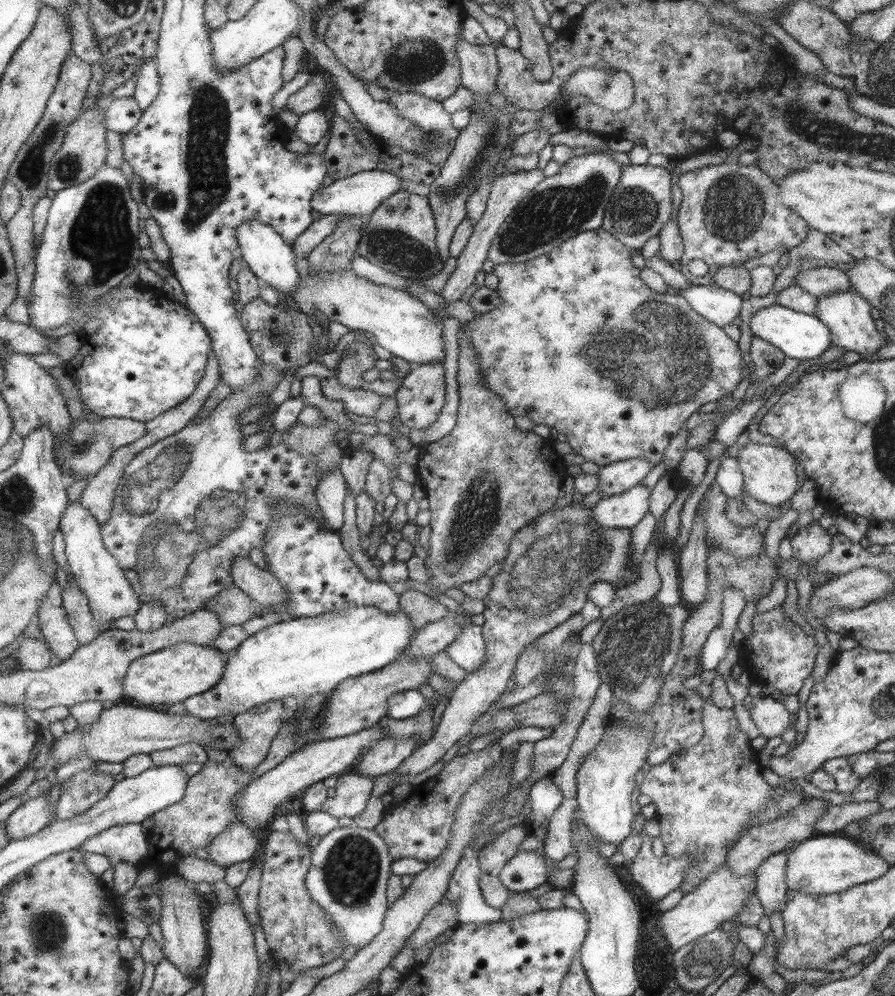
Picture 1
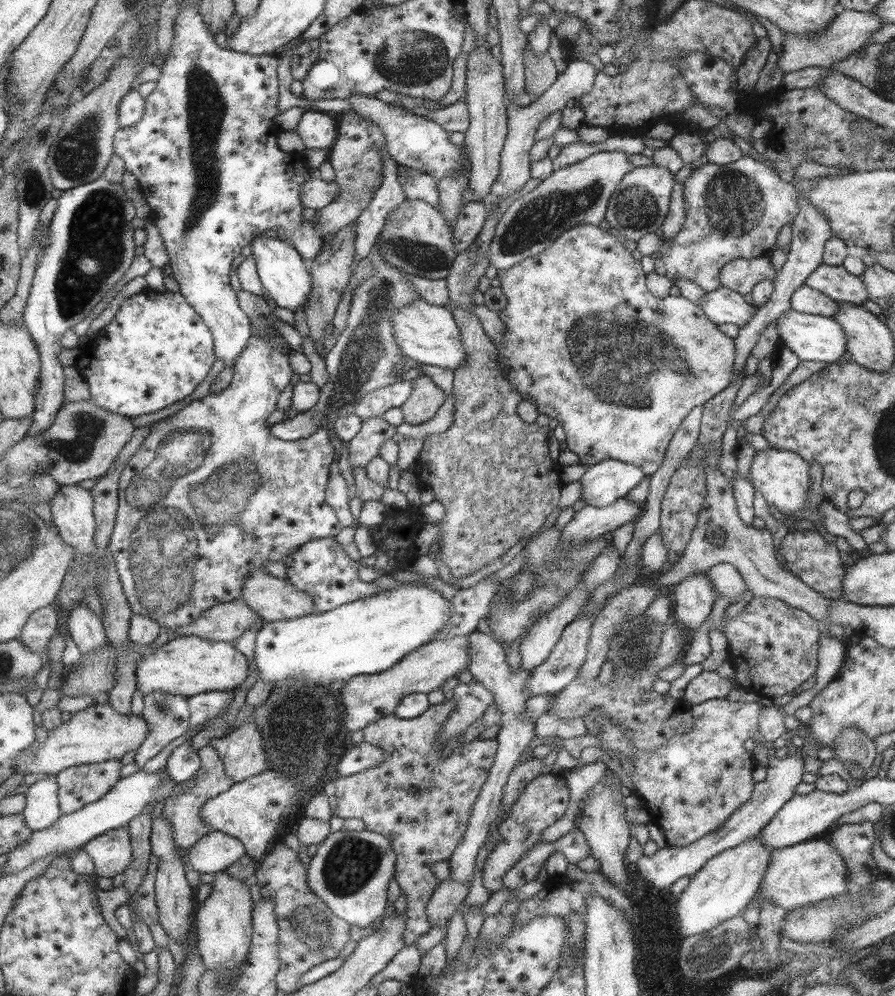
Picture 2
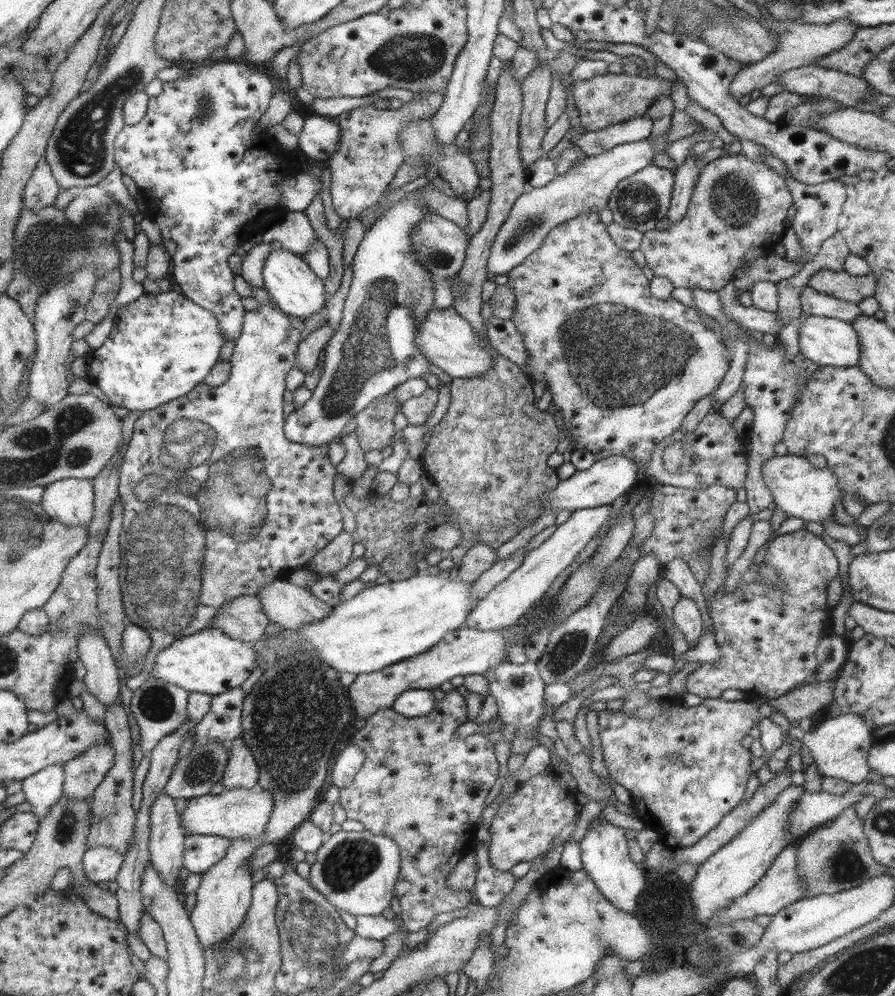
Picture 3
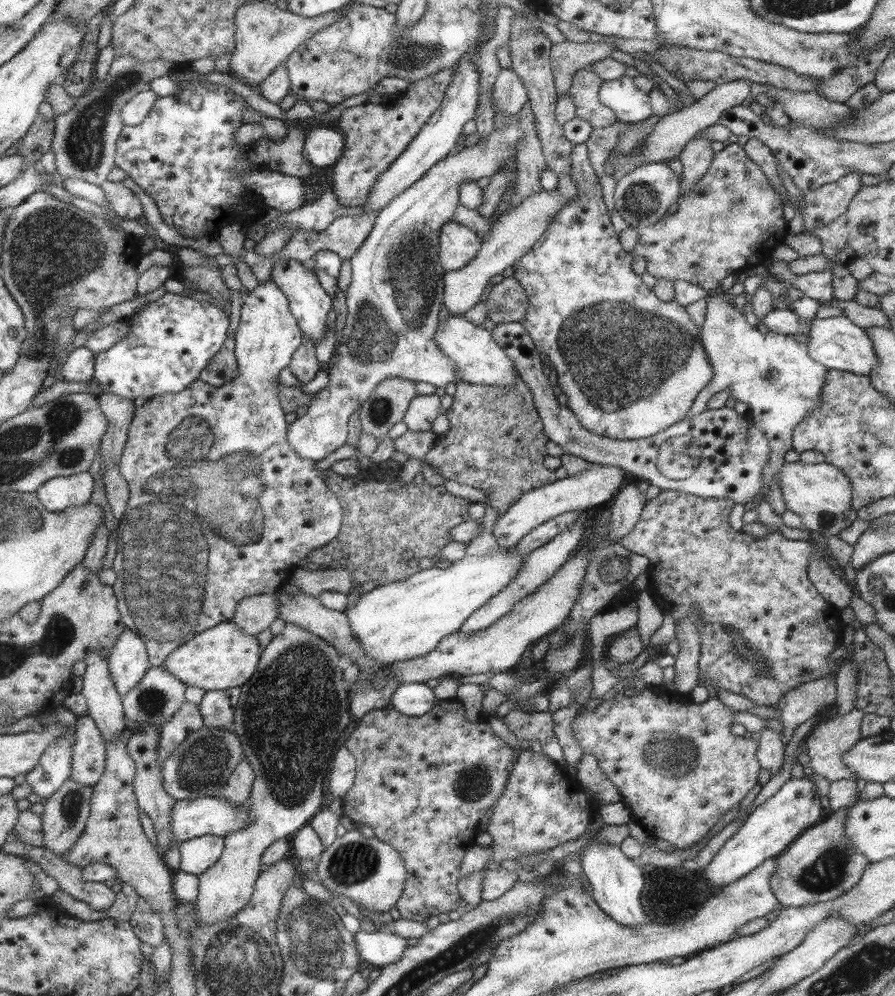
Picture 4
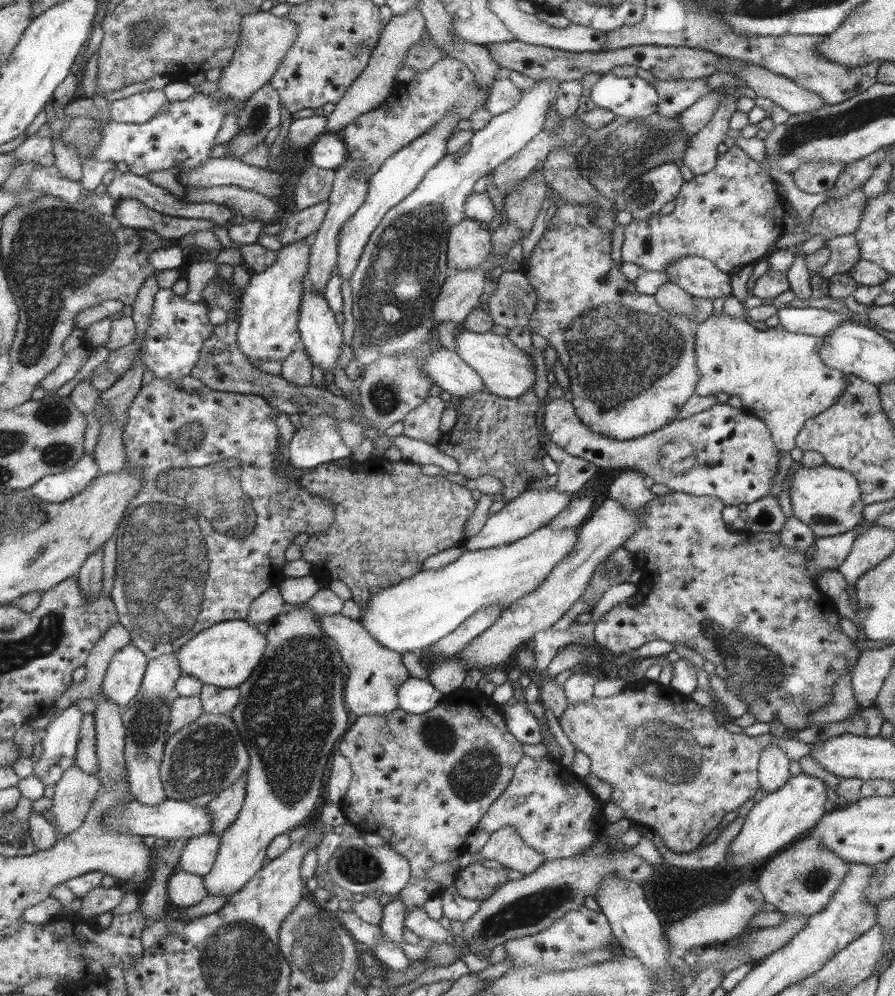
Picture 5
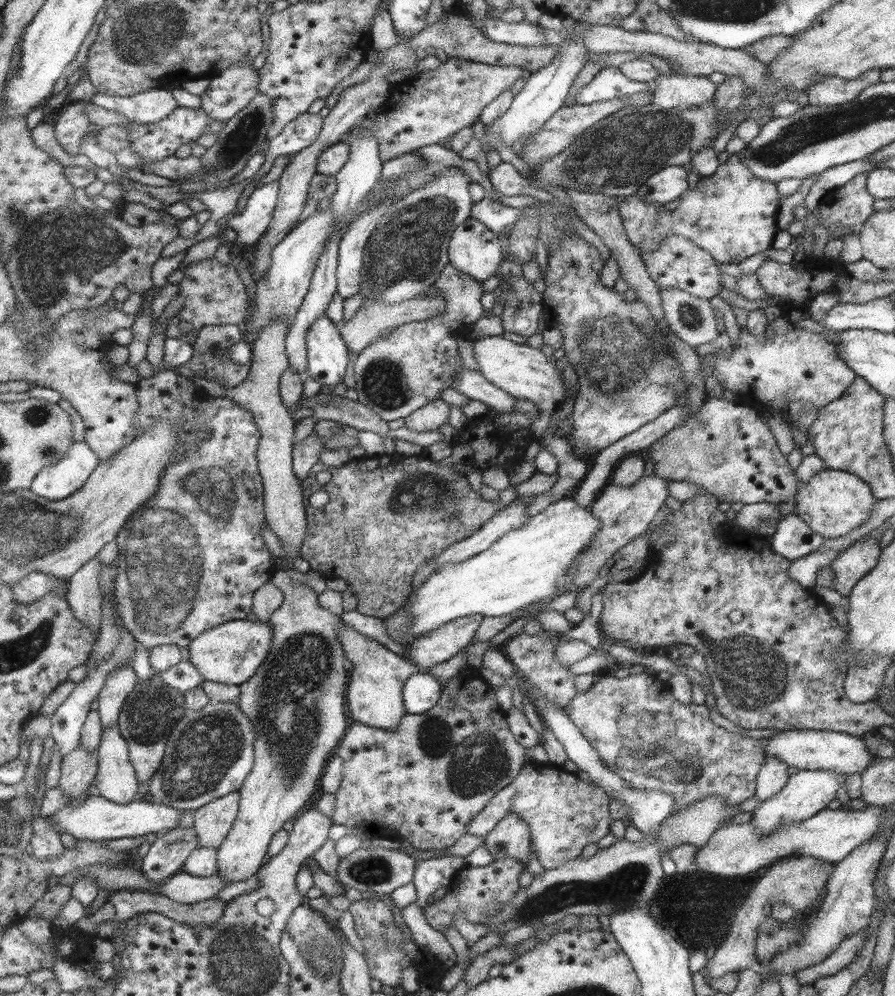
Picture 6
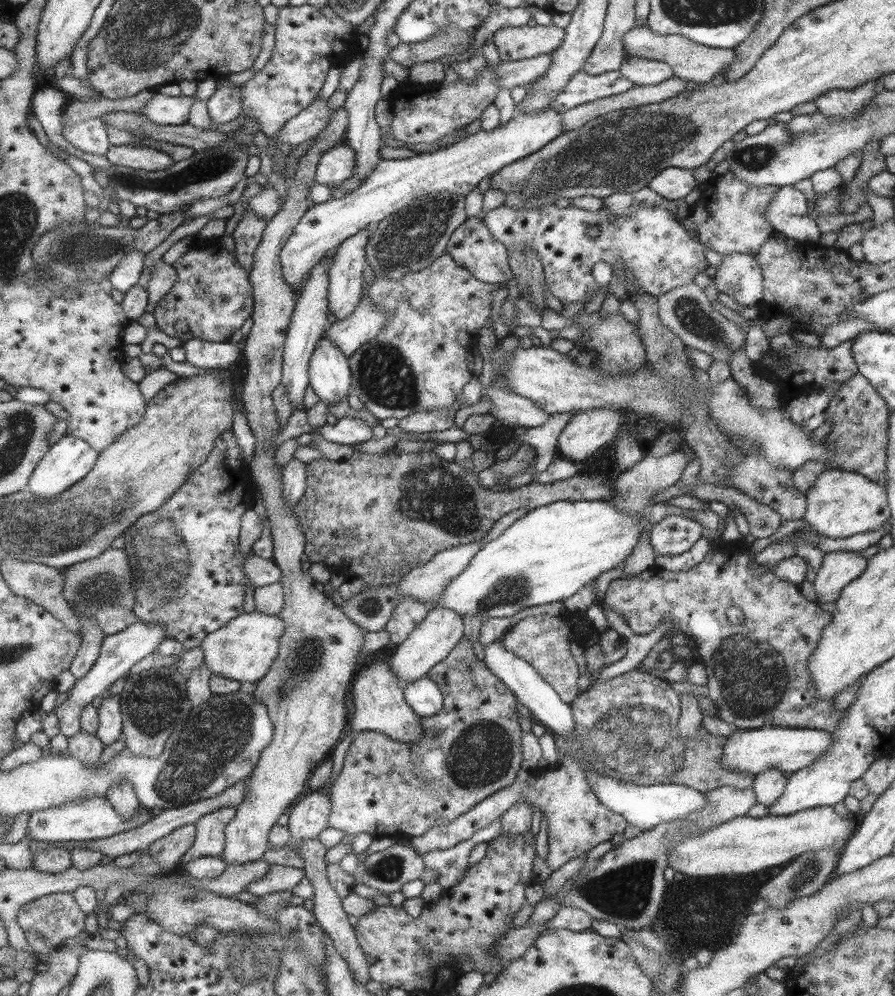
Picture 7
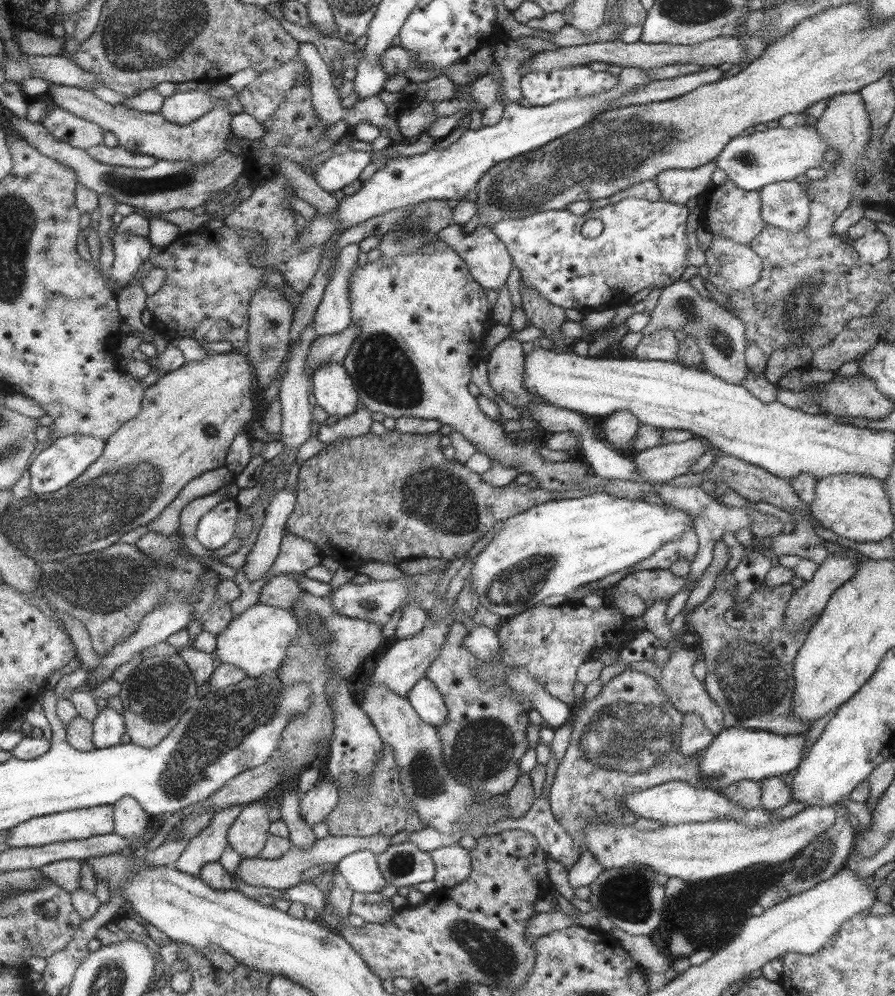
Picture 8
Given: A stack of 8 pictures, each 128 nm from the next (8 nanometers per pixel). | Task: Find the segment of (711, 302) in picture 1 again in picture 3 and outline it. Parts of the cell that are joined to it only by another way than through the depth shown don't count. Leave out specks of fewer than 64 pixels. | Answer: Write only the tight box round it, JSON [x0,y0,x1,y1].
[716,281,780,335]

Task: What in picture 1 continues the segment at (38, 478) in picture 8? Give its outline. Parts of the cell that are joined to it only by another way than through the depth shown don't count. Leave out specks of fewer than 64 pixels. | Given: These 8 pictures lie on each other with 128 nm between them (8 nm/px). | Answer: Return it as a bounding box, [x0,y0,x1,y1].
[59,500,139,634]

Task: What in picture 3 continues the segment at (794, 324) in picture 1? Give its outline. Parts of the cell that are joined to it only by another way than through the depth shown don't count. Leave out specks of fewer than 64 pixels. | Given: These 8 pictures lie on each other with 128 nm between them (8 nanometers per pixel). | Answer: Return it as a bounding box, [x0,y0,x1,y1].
[797,316,860,368]

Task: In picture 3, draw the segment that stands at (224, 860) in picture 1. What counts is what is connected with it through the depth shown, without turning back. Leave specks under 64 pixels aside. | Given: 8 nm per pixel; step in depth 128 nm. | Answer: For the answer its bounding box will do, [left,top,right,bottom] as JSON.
[184,835,231,875]

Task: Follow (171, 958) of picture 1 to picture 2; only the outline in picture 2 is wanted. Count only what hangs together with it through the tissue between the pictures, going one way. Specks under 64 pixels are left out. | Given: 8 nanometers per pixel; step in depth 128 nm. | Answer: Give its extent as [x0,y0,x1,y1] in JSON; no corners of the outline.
[150,814,194,948]

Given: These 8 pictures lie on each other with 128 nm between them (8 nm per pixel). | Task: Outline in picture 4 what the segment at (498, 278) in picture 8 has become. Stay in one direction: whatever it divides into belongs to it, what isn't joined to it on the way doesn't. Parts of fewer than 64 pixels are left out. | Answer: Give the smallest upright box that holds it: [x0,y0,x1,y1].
[437,220,482,273]

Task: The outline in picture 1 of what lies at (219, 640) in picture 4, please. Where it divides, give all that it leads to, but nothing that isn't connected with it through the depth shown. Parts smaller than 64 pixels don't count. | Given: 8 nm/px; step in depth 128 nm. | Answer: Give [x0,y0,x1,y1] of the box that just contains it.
[124,642,227,708]

